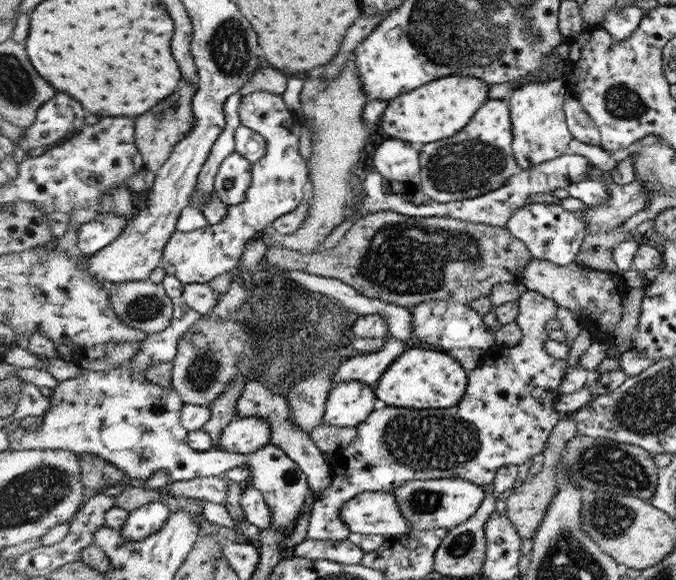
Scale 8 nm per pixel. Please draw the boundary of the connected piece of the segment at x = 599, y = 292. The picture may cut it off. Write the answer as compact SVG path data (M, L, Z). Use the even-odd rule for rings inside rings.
M533 258L523 272L521 281L527 290L538 292L554 300L558 307L566 307L582 316L584 327L590 332L589 341L612 341L616 324L622 318L622 296L618 291L617 276L611 272L584 267L578 263L558 266L552 262Z

